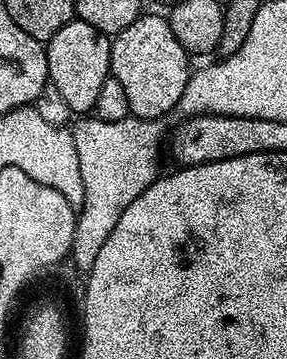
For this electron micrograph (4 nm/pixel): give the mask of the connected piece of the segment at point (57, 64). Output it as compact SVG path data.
M74 19L56 33L47 43L48 84L61 96L61 101L75 115L93 113L95 98L103 83L111 76L109 72L110 38L91 27L86 21Z

